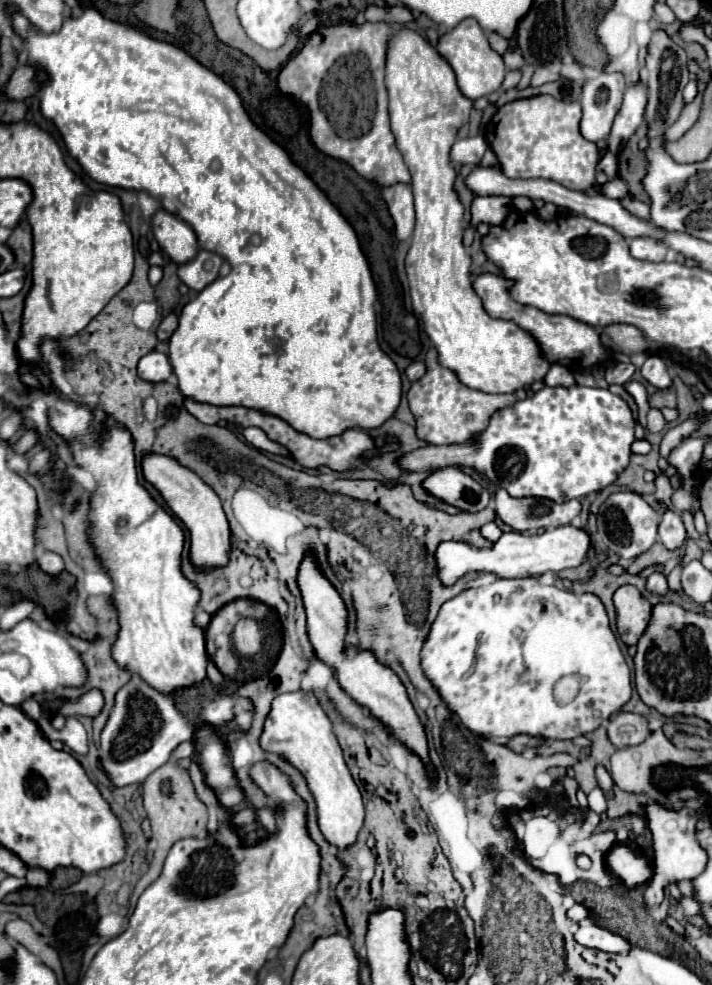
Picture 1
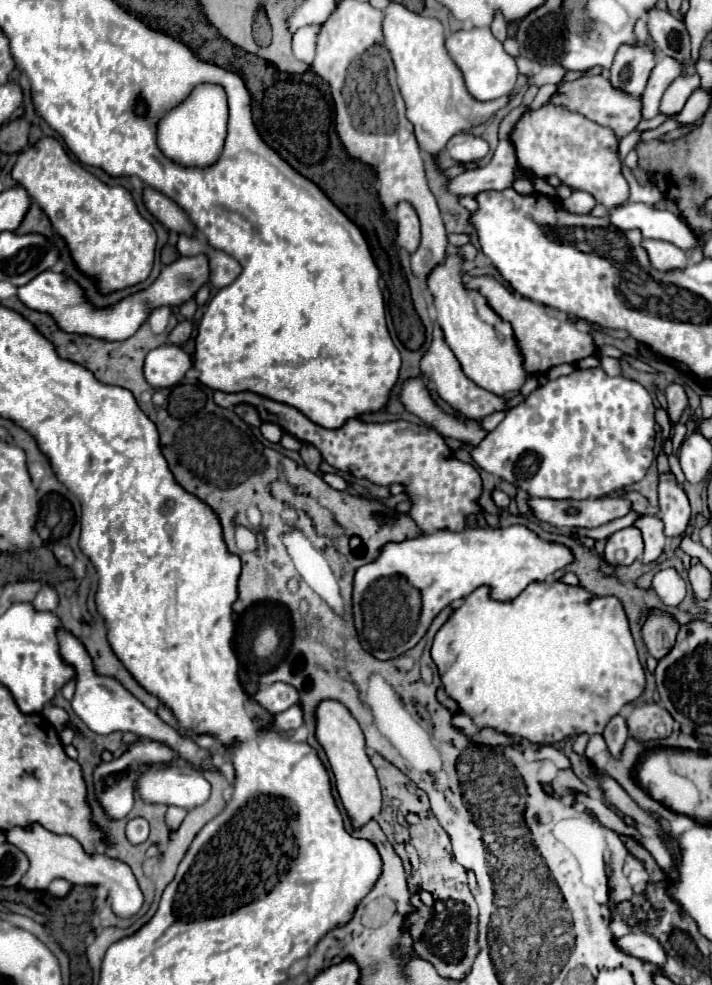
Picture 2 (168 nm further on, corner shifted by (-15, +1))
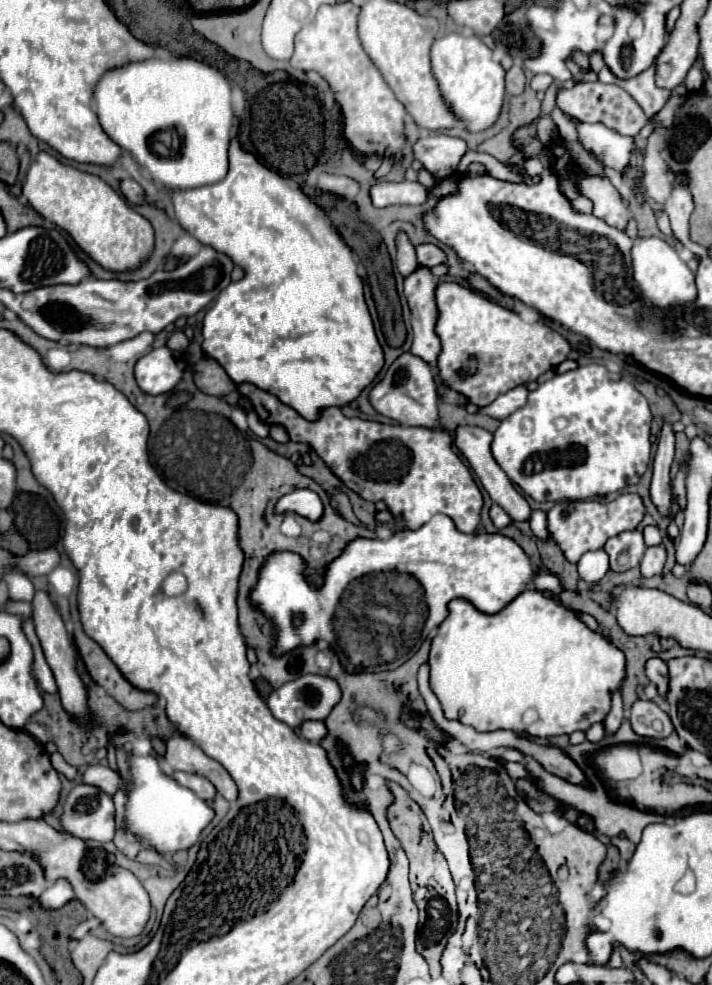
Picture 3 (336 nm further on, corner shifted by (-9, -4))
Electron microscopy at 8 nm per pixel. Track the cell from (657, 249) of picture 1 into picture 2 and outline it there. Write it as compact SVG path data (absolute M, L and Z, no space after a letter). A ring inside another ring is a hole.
M644 239L642 247L648 251L650 255L650 263L658 269L658 271L670 271L670 269L682 269L688 265L688 257L686 253L668 243L668 241L652 241L652 239Z

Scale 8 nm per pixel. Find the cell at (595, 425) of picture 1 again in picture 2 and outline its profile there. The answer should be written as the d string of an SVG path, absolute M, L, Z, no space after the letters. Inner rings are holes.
M600 367L596 369L576 369L574 373L566 375L566 377L558 377L554 381L548 381L544 387L538 387L534 393L530 393L520 405L512 407L504 421L490 431L478 445L472 447L470 457L474 461L476 467L512 483L518 485L520 489L524 489L530 497L550 497L550 499L590 499L590 497L604 497L610 495L614 491L620 491L636 481L640 481L648 467L654 461L654 439L656 439L656 431L654 431L654 405L652 405L652 397L650 393L636 381L630 381L626 377L608 377Z

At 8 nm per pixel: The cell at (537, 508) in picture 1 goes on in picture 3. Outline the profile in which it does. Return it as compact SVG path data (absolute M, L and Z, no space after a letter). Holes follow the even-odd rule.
M620 494L608 504L598 500L564 500L554 504L548 512L548 534L550 540L560 546L566 560L576 564L584 552L604 548L608 538L626 530L636 530L644 514L646 508L638 494Z

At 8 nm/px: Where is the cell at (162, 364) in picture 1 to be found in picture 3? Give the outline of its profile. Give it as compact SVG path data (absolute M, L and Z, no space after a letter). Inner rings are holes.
M154 348L136 362L136 382L138 386L152 396L170 392L182 378L186 362L180 354L166 348Z

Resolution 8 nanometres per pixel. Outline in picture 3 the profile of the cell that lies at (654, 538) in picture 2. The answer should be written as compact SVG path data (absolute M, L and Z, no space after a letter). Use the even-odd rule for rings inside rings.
M664 546L646 548L644 558L642 558L642 562L640 562L640 572L642 572L642 576L644 576L644 578L652 578L652 576L662 574L664 562L666 562L666 548L664 548Z

